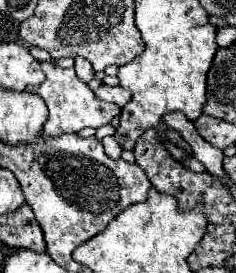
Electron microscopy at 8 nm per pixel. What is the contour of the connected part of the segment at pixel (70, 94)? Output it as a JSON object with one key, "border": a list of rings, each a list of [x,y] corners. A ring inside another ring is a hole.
{"border":[[[41,62],[41,68],[45,72],[45,80],[35,88],[35,92],[45,100],[49,108],[49,118],[47,124],[43,126],[43,132],[49,136],[59,136],[65,132],[79,132],[81,128],[93,126],[99,128],[103,124],[109,124],[117,114],[121,114],[121,108],[117,104],[107,104],[99,100],[93,90],[83,84],[73,68],[59,68],[53,66],[51,62]]]}

